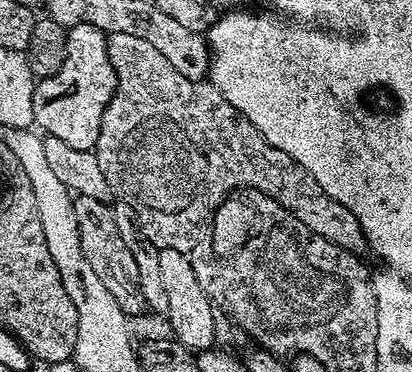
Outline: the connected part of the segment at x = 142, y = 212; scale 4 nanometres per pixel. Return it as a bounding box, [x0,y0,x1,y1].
[95,33,367,254]

